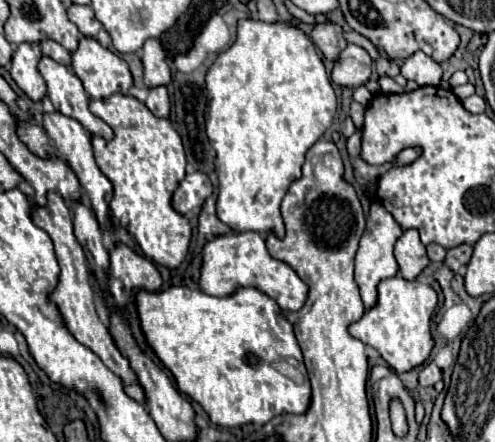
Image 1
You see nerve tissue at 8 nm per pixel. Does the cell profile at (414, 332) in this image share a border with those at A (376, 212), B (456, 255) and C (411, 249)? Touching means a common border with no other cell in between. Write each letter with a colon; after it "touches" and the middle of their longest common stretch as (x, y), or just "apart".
A: touches (376, 290)
B: apart
C: touches (406, 279)

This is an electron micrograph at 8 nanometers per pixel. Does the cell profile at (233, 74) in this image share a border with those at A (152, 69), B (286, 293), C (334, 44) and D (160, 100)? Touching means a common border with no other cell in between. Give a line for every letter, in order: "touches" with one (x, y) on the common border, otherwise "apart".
A: apart
B: touches (249, 230)
C: touches (315, 45)
D: apart

